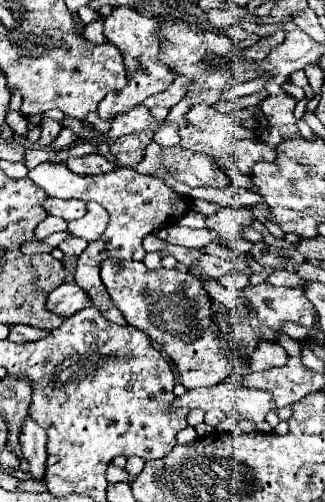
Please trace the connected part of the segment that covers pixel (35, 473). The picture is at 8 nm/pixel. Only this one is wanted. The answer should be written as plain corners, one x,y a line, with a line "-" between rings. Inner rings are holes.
27,418
19,440
23,444
23,458
29,462
27,474
33,480
43,482
45,472
47,472
47,450
45,450
47,434
43,434
43,430
41,430
41,426
37,426
37,422
31,422
31,418

